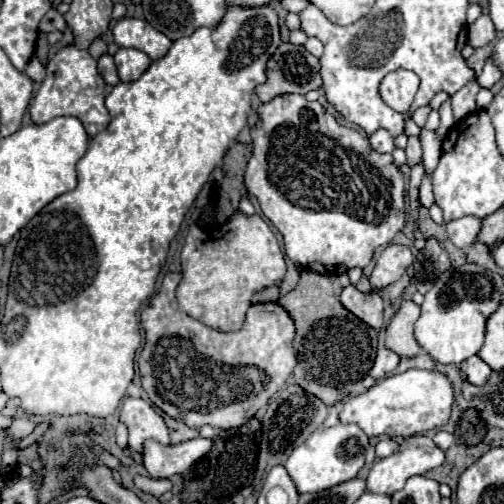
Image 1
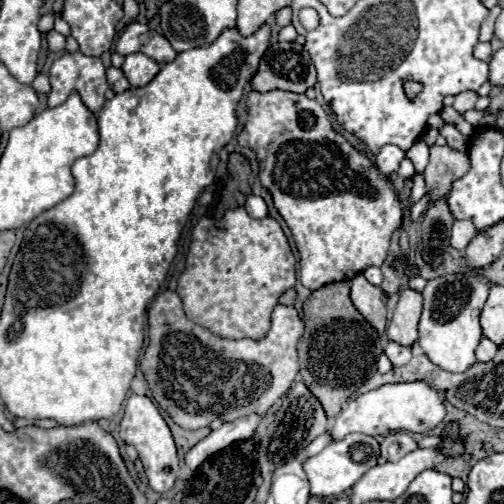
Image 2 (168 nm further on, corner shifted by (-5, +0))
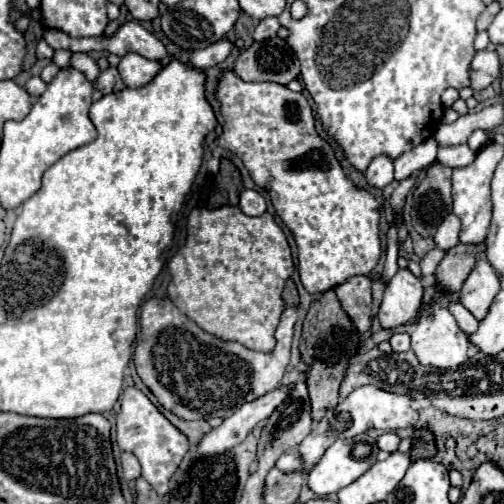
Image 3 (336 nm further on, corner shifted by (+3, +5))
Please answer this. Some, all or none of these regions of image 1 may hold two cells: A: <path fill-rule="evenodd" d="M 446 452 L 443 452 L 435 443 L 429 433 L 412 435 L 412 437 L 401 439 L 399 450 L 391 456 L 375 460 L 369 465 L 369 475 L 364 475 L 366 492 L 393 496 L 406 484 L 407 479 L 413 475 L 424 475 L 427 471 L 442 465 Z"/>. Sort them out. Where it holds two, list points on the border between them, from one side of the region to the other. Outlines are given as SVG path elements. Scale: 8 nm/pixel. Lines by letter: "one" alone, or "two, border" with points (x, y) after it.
A: one

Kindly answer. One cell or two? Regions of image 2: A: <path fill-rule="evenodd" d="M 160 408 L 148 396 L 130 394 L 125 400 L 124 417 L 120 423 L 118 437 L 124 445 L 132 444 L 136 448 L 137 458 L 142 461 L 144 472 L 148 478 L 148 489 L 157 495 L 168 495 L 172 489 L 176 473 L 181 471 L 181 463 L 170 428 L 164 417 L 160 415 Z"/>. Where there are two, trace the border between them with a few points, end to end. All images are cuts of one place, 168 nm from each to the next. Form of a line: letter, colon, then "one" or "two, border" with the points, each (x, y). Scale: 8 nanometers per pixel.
A: one

